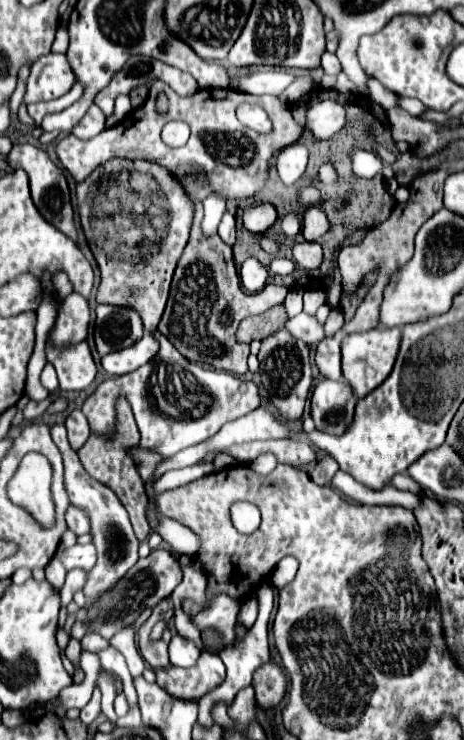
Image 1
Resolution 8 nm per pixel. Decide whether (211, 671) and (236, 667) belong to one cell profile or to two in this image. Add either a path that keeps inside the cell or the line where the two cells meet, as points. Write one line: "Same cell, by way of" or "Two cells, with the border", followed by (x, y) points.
Two cells, with the border (198, 699), (201, 699), (205, 694), (211, 693), (211, 690), (223, 684), (227, 677), (227, 668), (221, 664), (220, 656), (218, 655)

